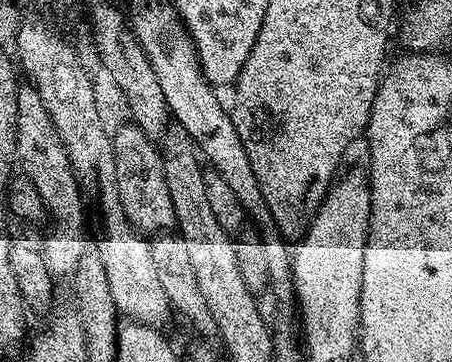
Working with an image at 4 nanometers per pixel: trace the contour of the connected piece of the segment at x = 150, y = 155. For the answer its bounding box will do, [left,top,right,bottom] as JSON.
[111,121,177,233]

